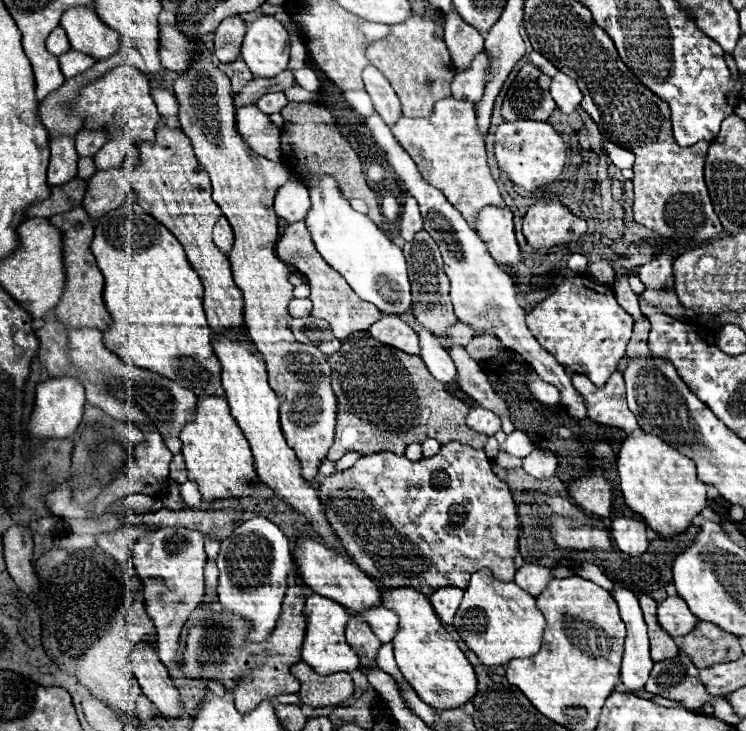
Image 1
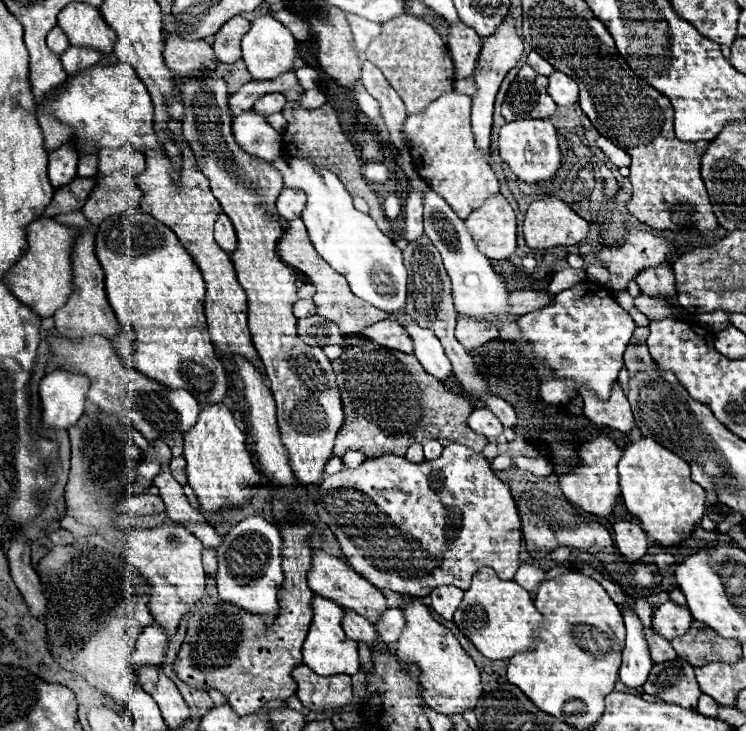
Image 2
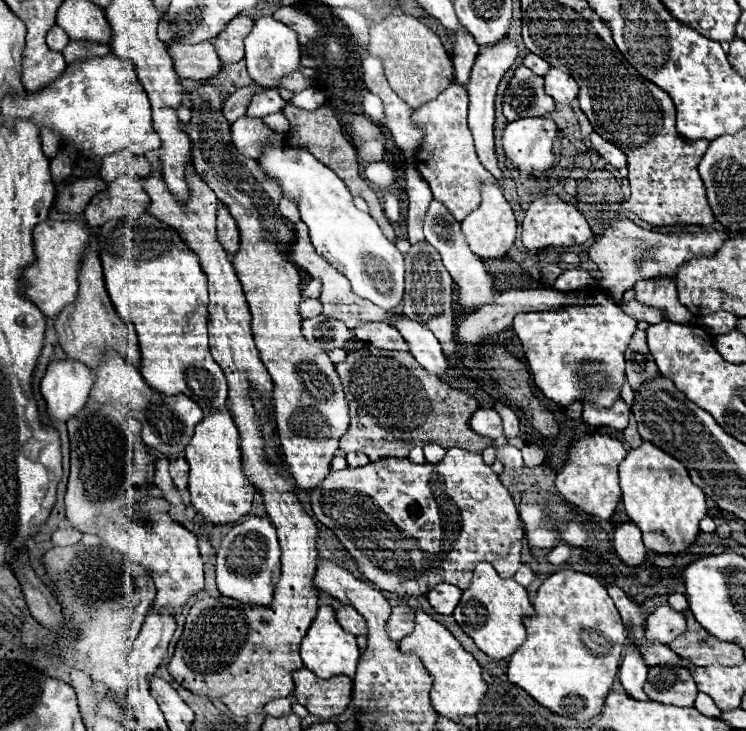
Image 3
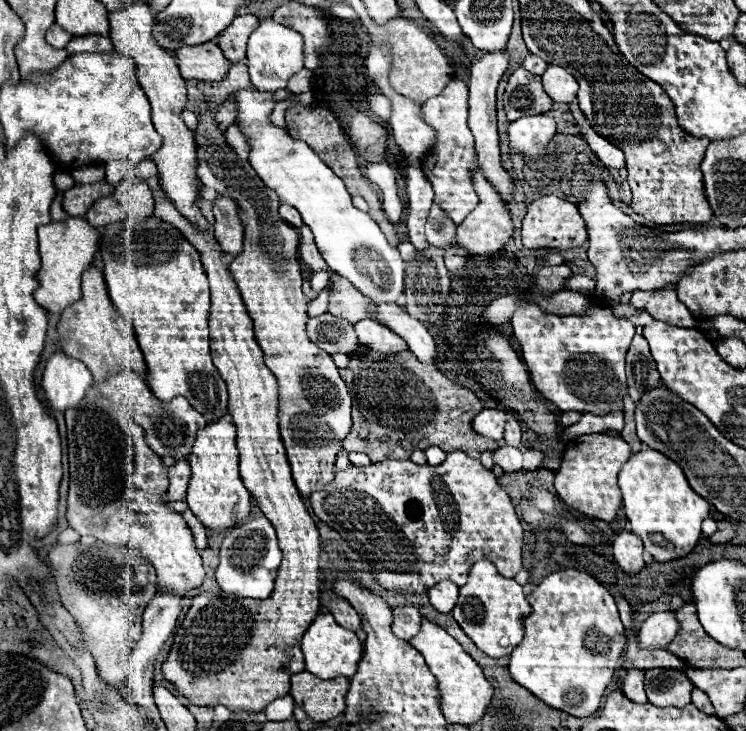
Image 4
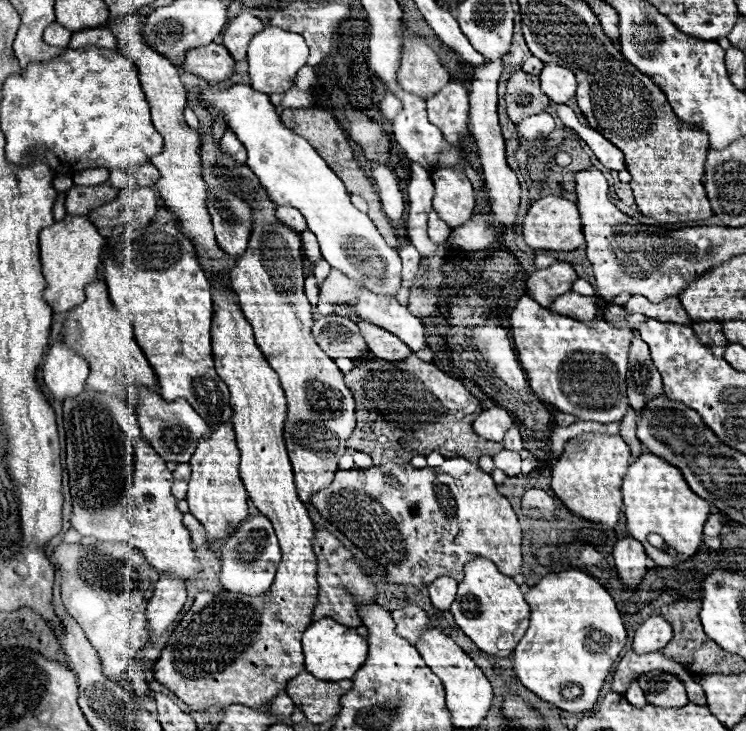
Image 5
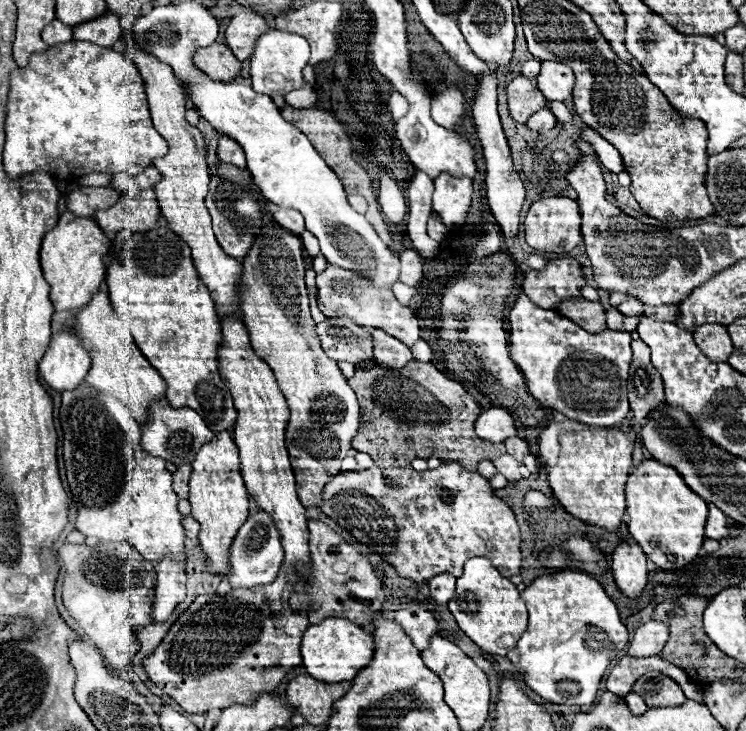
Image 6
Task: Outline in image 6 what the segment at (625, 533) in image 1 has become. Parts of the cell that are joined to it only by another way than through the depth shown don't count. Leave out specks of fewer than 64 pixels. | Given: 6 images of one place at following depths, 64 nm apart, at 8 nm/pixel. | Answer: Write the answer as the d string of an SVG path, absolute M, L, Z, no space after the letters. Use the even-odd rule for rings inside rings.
M636 542L616 546L612 554L612 572L620 592L628 598L638 598L648 582L646 554Z

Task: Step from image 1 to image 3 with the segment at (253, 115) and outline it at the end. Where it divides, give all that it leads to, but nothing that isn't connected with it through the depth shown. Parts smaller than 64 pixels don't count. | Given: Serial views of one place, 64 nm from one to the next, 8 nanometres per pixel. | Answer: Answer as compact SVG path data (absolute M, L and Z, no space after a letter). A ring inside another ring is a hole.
M246 116L238 118L232 126L230 126L230 136L234 140L234 146L238 148L238 152L242 152L244 156L258 156L262 152L262 142L268 138L272 130L262 122L262 120L250 120Z

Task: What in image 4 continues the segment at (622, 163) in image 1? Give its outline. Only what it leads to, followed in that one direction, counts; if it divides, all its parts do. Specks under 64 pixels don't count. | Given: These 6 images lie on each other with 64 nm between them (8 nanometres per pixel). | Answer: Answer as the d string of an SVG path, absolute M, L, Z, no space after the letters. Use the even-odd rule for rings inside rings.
M578 128L578 132L580 132L582 138L590 144L590 148L594 150L594 154L598 156L598 160L600 160L604 166L616 168L616 170L624 168L624 154L622 154L616 146L612 146L608 140L604 140L602 136L598 136L592 128L590 128L590 130L580 130L580 128Z

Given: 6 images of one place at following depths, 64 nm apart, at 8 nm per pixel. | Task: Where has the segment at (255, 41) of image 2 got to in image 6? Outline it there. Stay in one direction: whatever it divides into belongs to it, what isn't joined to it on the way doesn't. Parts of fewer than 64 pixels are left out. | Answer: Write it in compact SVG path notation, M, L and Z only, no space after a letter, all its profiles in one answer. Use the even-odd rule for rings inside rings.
M270 30L262 34L256 42L254 54L250 58L250 76L252 76L252 88L258 94L268 96L286 96L292 90L298 90L304 86L302 70L308 64L310 58L310 46L306 38L282 30Z

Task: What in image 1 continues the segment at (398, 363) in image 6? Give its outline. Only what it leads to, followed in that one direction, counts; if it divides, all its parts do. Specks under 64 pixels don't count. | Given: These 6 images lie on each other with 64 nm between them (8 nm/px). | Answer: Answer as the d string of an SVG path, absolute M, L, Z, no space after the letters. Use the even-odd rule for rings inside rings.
M384 314L376 324L368 328L370 336L382 344L394 346L406 354L418 354L418 336L414 330L394 314Z

